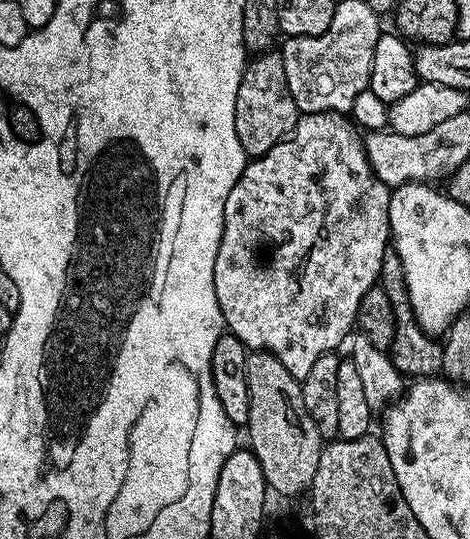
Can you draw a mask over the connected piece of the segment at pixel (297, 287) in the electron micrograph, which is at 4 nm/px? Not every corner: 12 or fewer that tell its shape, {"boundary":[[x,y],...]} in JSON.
{"boundary":[[304,113],[225,199],[224,326],[290,375],[352,336],[392,190]]}

